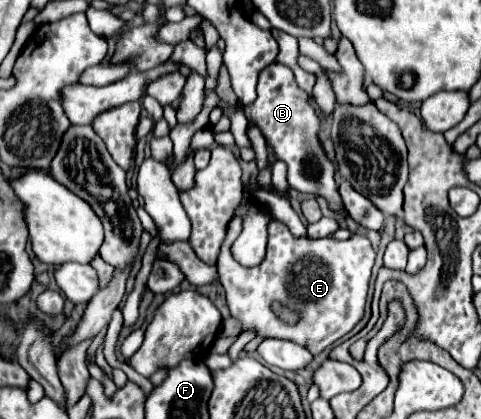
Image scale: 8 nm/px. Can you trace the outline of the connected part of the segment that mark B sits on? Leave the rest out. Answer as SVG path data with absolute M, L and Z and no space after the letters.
M272 64L260 72L258 78L258 98L254 104L246 106L246 118L254 120L262 130L264 138L272 144L276 158L288 164L288 184L304 194L324 196L332 210L344 214L340 194L336 190L334 164L326 158L324 150L318 142L320 114L308 104L308 94L298 88L294 74L288 66Z

